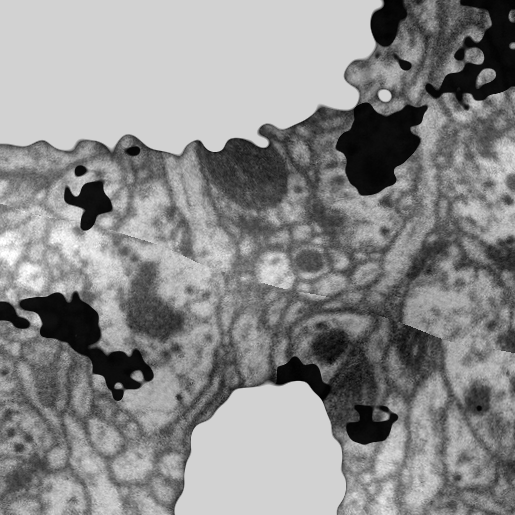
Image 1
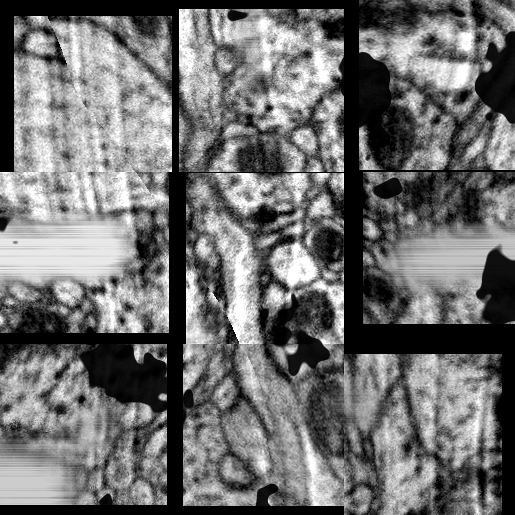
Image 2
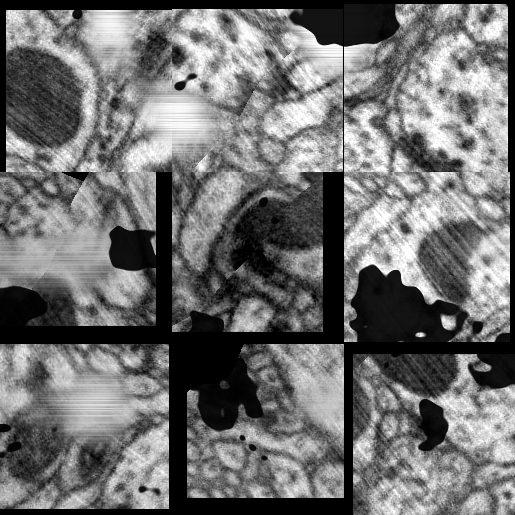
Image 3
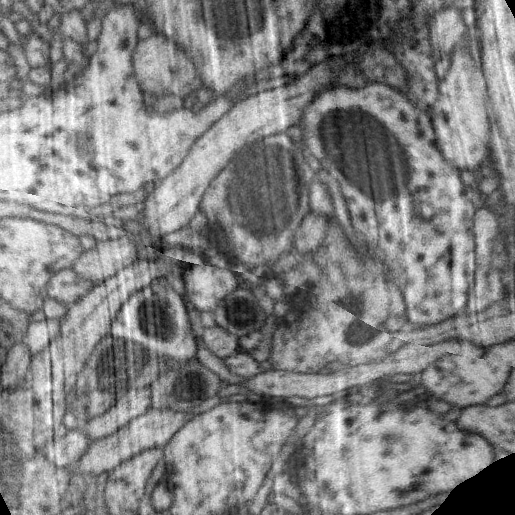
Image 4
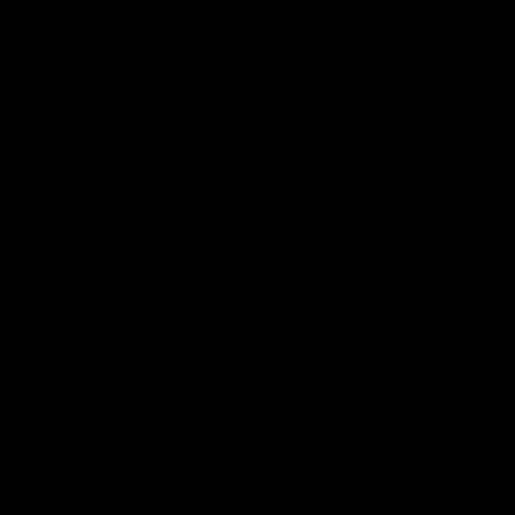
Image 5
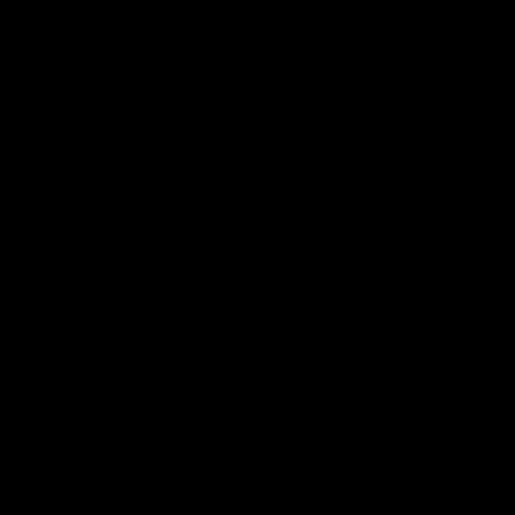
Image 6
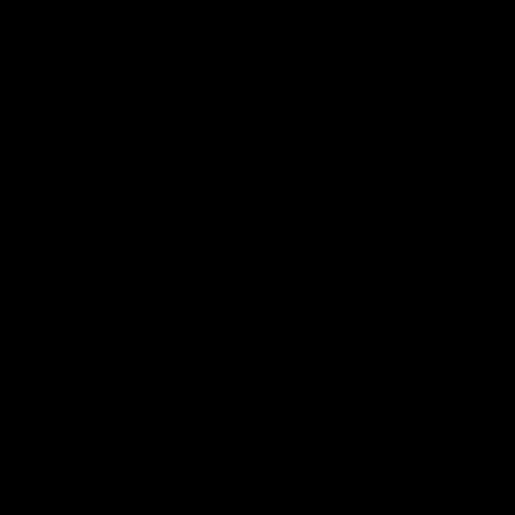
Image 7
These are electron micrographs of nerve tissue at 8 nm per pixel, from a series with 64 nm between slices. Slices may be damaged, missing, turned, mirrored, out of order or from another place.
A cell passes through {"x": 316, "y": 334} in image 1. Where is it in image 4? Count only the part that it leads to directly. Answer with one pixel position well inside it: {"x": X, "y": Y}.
{"x": 158, "y": 320}

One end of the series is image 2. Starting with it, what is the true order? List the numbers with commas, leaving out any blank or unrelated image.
2, 4, 1, 3

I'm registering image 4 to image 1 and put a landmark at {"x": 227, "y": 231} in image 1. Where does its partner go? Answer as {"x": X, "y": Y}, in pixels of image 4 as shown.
{"x": 196, "y": 206}

